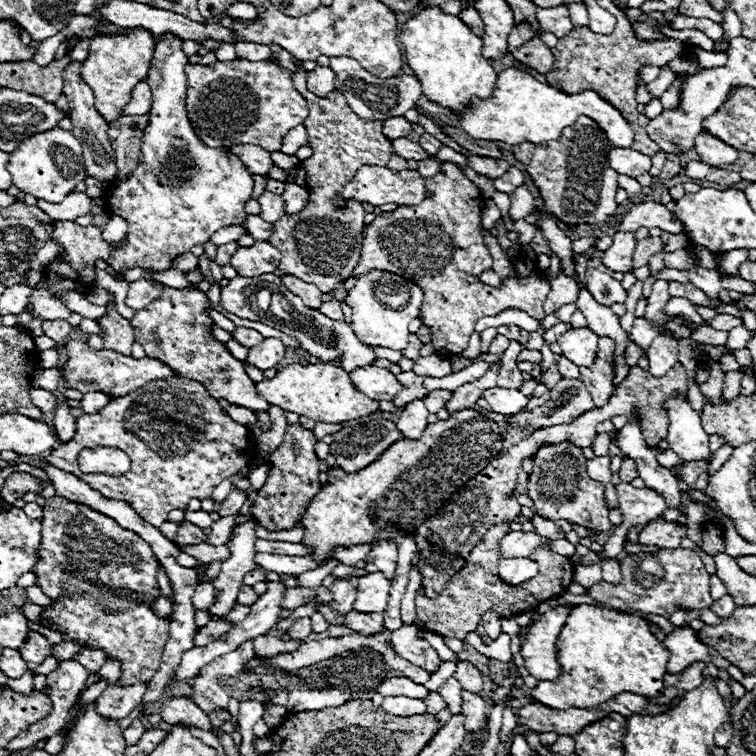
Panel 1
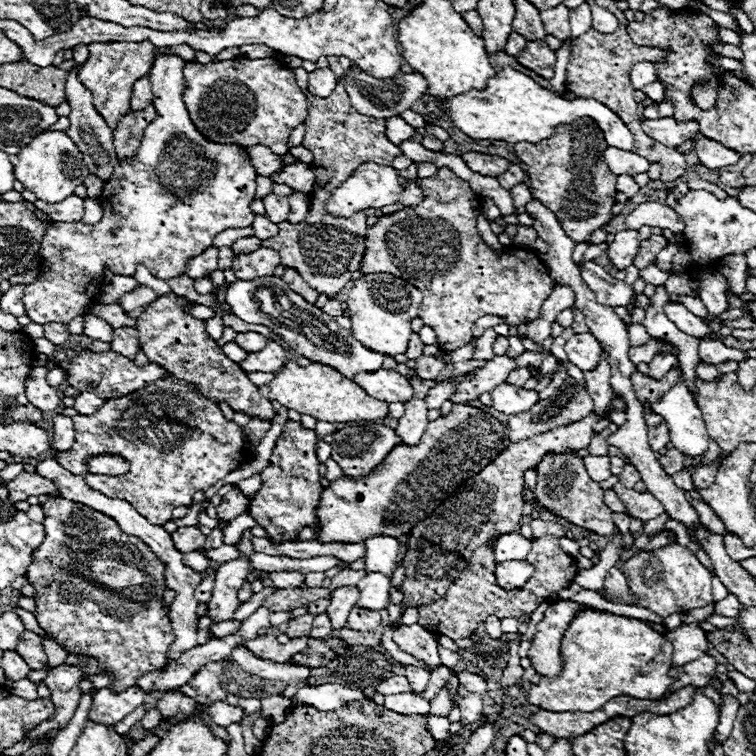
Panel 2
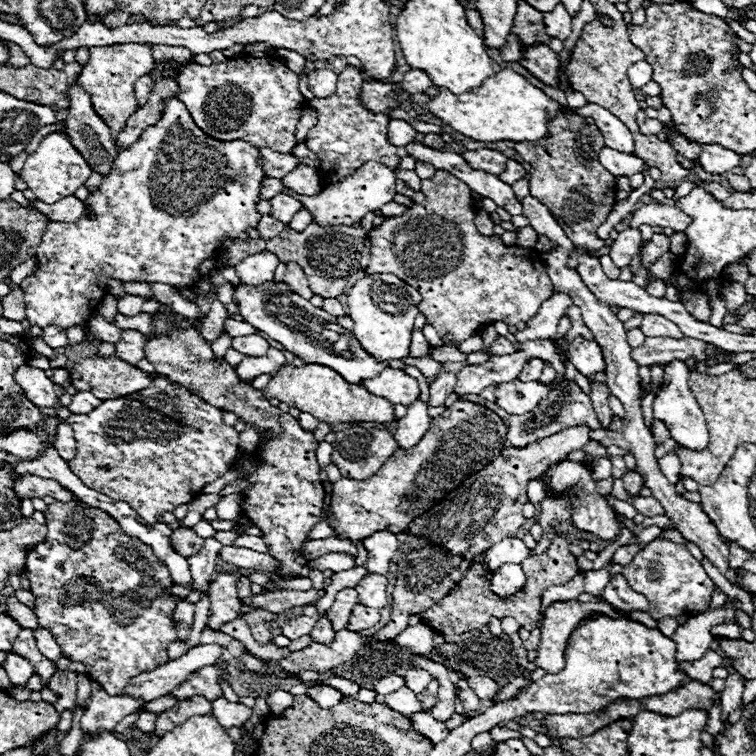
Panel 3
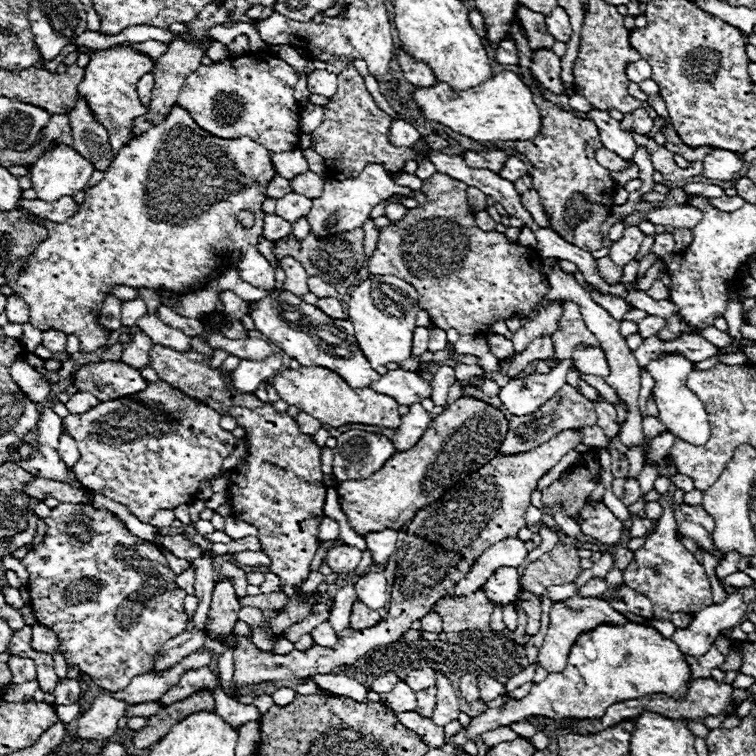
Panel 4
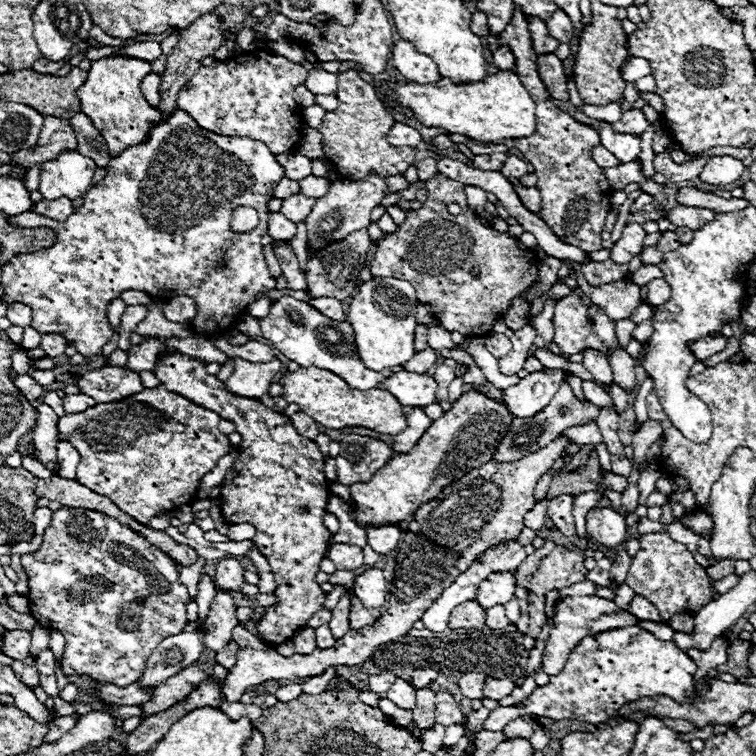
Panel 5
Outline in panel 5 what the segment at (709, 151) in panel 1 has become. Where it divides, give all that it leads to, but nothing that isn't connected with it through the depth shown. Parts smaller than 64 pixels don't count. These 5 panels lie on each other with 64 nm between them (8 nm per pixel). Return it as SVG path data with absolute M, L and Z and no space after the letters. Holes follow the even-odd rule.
M712 156L700 172L700 180L712 186L726 186L736 182L744 170L744 164L732 156Z

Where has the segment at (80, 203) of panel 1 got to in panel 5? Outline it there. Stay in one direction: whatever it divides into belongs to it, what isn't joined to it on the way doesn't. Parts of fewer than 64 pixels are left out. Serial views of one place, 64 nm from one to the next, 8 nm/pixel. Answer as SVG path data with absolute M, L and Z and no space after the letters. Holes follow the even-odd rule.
M58 198L58 200L40 200L40 202L36 202L36 212L46 216L46 218L64 222L74 212L74 208L72 208L72 200Z

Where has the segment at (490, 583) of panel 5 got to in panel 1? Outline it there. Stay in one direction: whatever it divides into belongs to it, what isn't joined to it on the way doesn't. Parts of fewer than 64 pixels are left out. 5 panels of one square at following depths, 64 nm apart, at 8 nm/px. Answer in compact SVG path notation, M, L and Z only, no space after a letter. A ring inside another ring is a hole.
M502 558L498 562L498 576L504 584L518 586L538 574L538 564L530 558Z

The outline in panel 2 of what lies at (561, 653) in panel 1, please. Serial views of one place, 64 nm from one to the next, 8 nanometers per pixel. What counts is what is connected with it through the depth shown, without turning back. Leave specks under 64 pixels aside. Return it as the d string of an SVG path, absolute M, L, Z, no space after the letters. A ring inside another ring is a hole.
M582 610L562 640L564 668L554 678L542 678L526 694L526 706L550 712L594 712L616 696L662 698L672 686L672 642L646 622L600 610Z

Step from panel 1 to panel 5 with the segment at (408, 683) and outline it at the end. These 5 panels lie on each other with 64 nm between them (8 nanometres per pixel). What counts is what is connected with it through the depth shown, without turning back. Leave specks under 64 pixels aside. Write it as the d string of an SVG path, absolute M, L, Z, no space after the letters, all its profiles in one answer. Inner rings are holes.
M384 672L384 674L370 676L370 678L368 678L368 690L370 690L370 692L376 692L376 694L386 692L386 690L390 690L390 686L394 684L394 680L396 680L396 674L394 674L394 672Z

